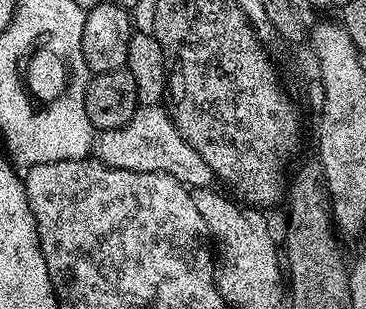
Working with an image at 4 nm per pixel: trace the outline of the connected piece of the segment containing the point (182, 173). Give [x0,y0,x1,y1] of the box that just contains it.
[97,105,213,187]

